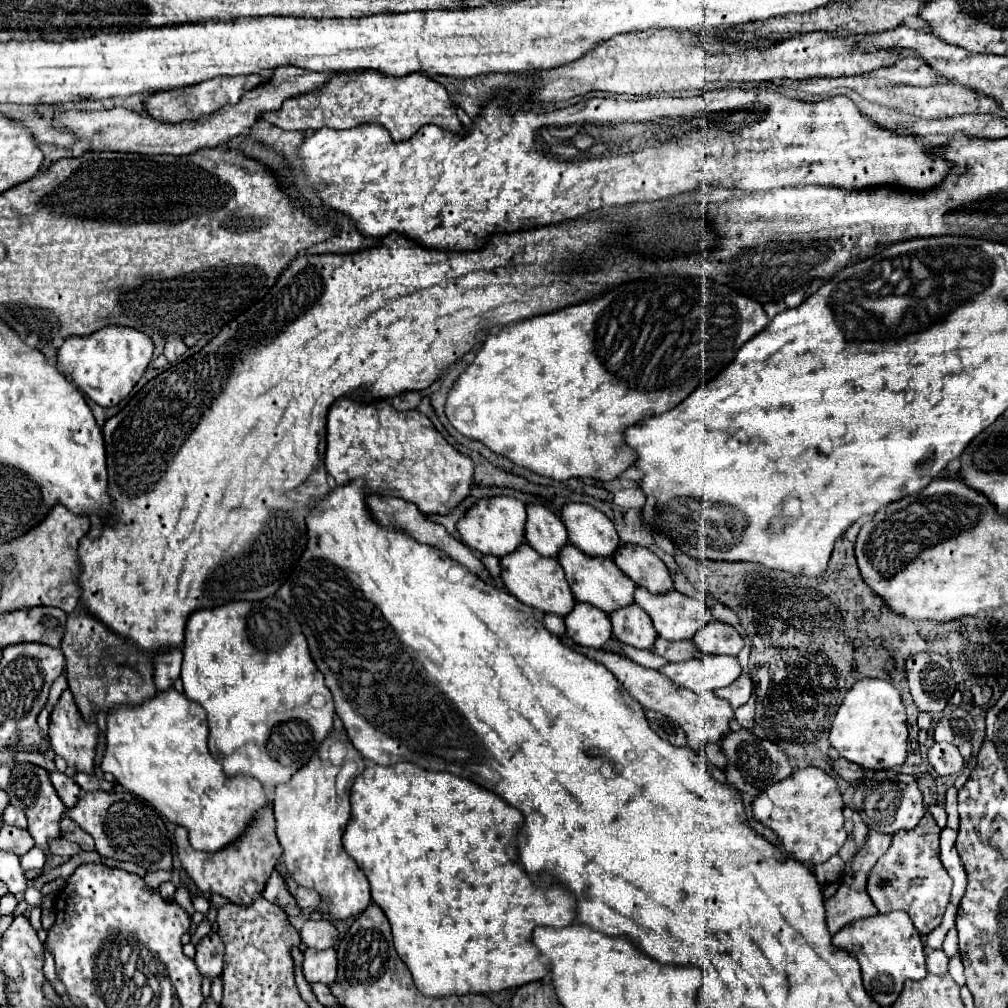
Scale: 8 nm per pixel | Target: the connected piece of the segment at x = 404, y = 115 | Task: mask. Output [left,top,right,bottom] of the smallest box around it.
[261,70,463,142]

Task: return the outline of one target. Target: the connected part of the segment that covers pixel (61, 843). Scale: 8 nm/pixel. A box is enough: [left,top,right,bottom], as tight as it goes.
[49,838,81,858]

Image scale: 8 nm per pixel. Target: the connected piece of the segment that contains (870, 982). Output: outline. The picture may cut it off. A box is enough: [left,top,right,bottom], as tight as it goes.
[833,912,927,1006]

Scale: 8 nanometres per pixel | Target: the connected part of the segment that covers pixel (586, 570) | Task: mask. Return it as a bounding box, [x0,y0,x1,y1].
[559,544,635,614]

